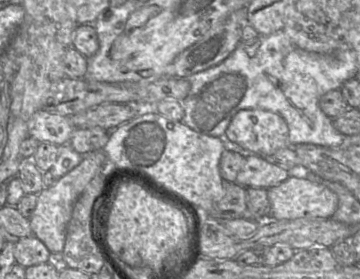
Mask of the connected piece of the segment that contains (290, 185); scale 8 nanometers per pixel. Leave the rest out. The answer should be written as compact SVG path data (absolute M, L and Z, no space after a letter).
M289 176L279 185L268 188L267 194L270 217L274 220L329 219L338 208L338 197L333 191L306 178Z

